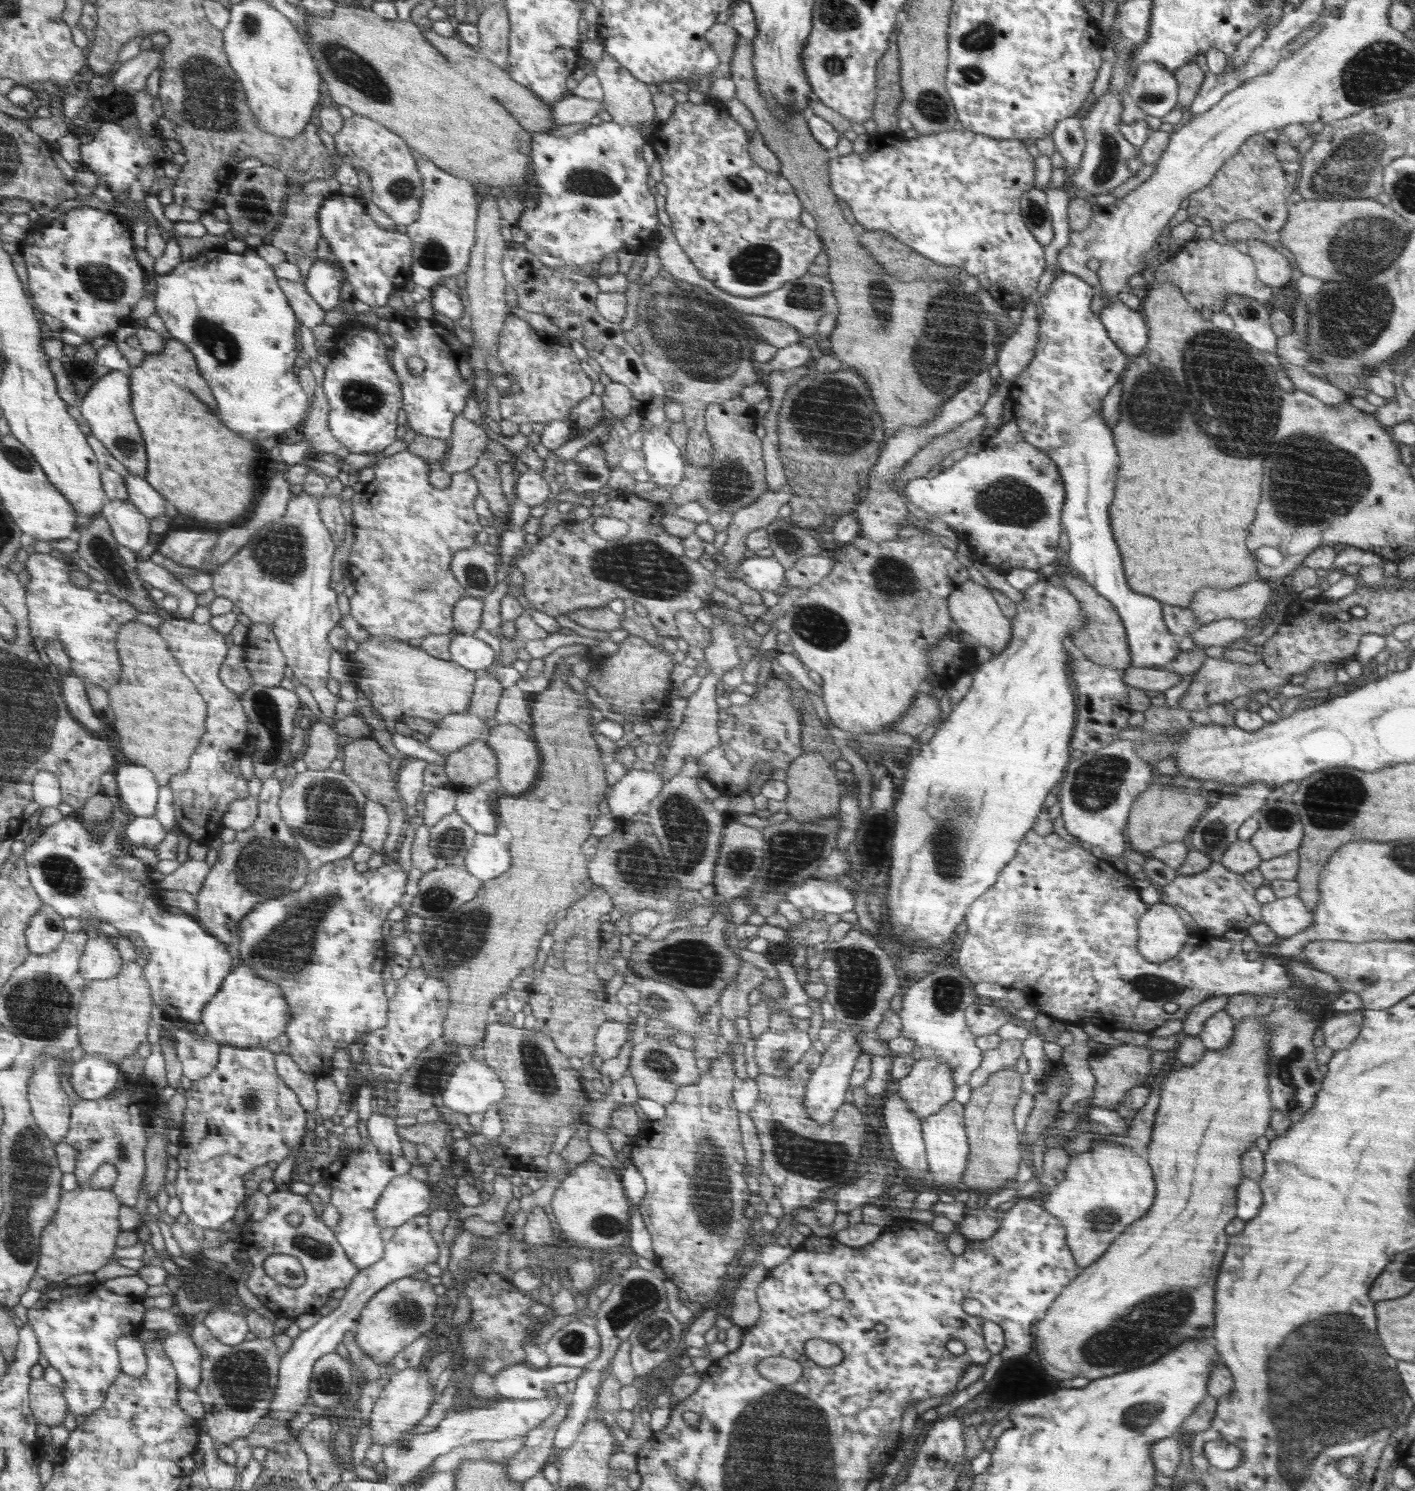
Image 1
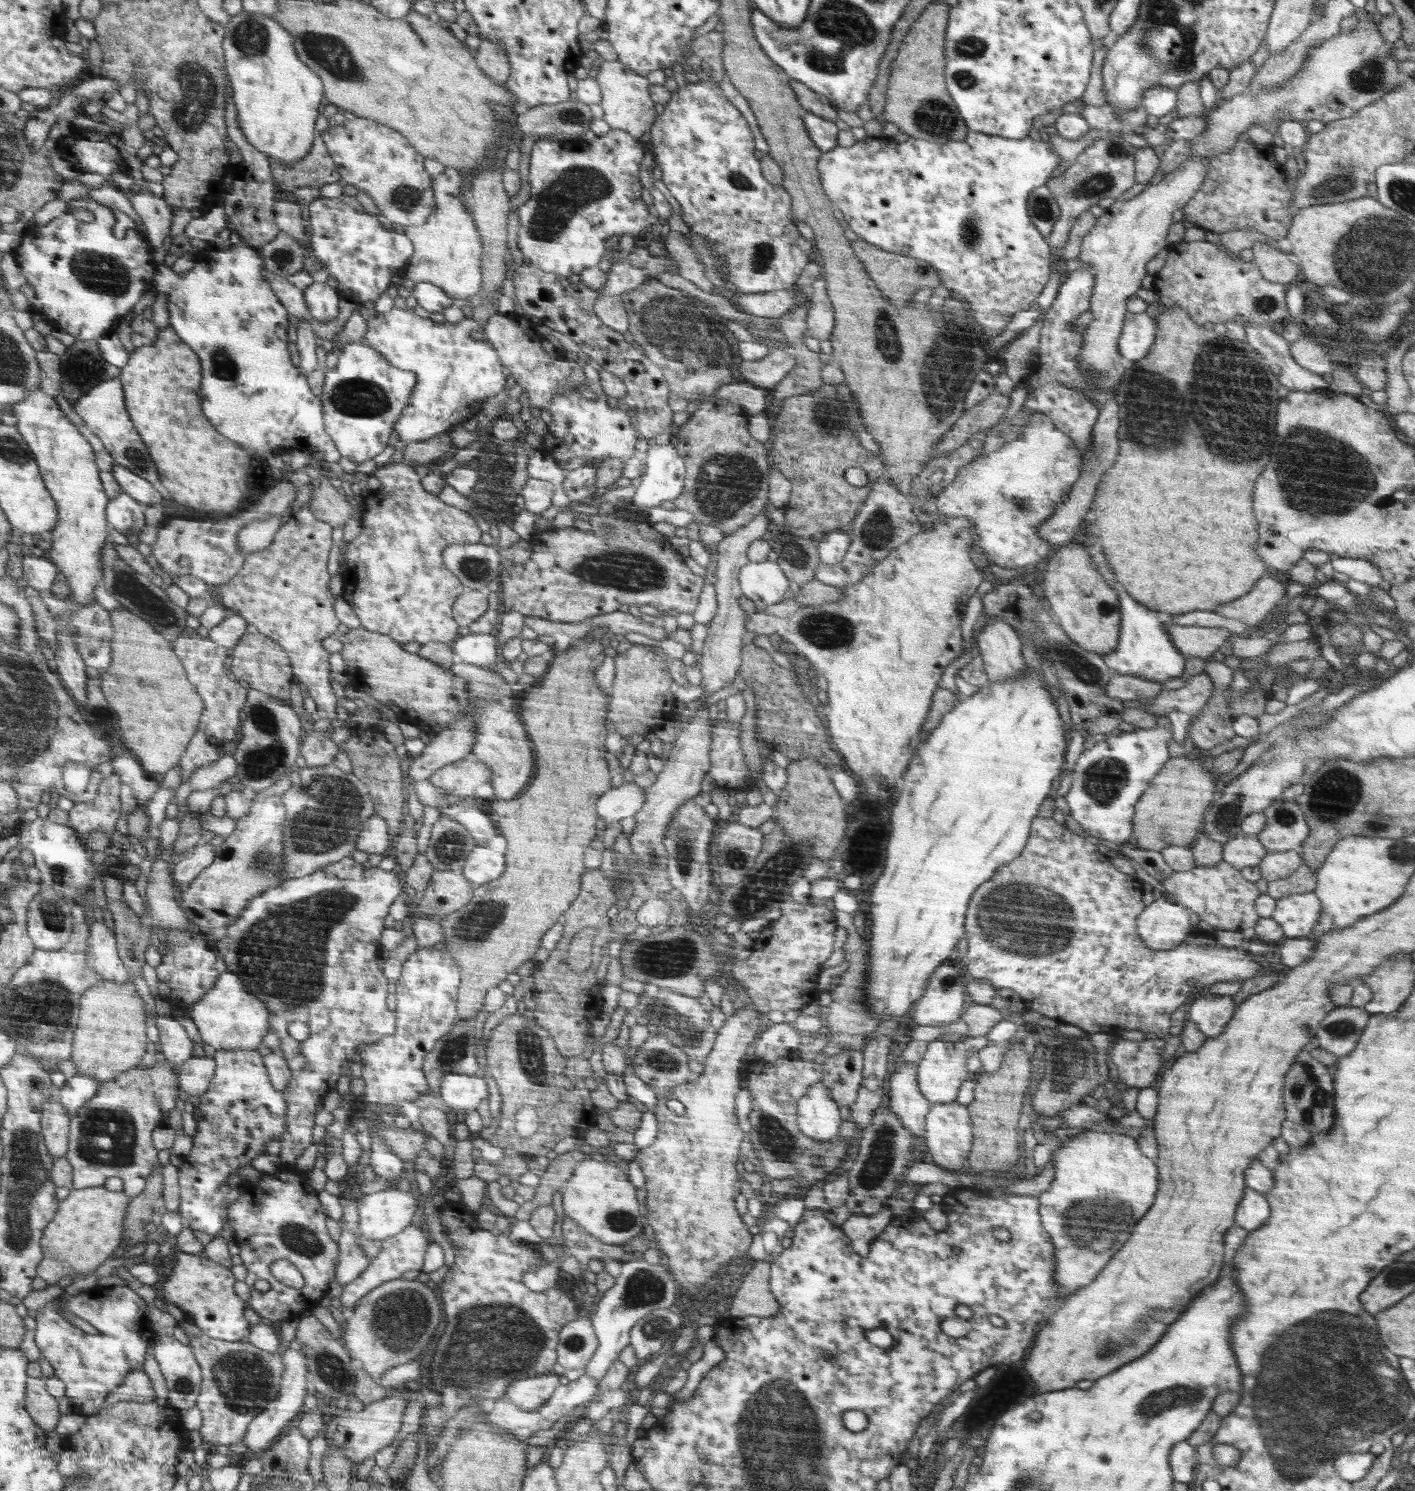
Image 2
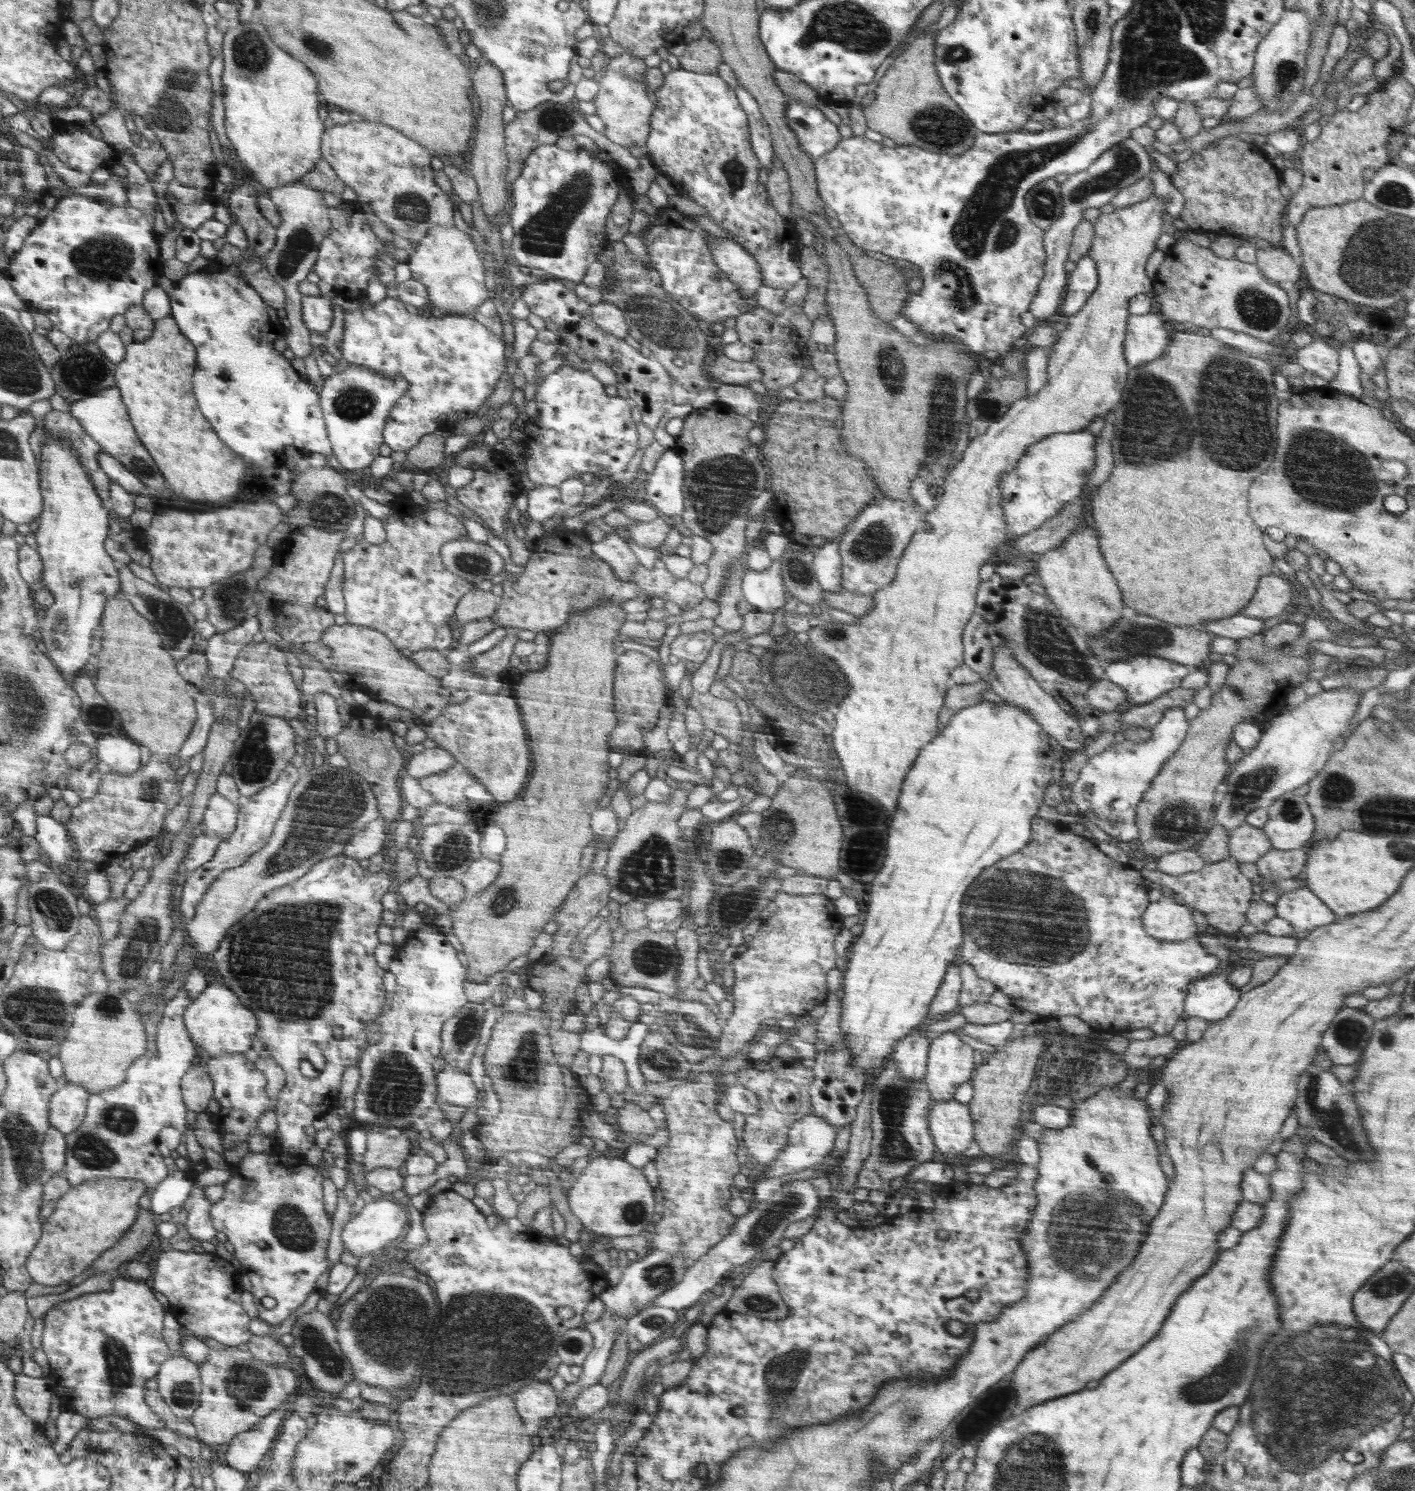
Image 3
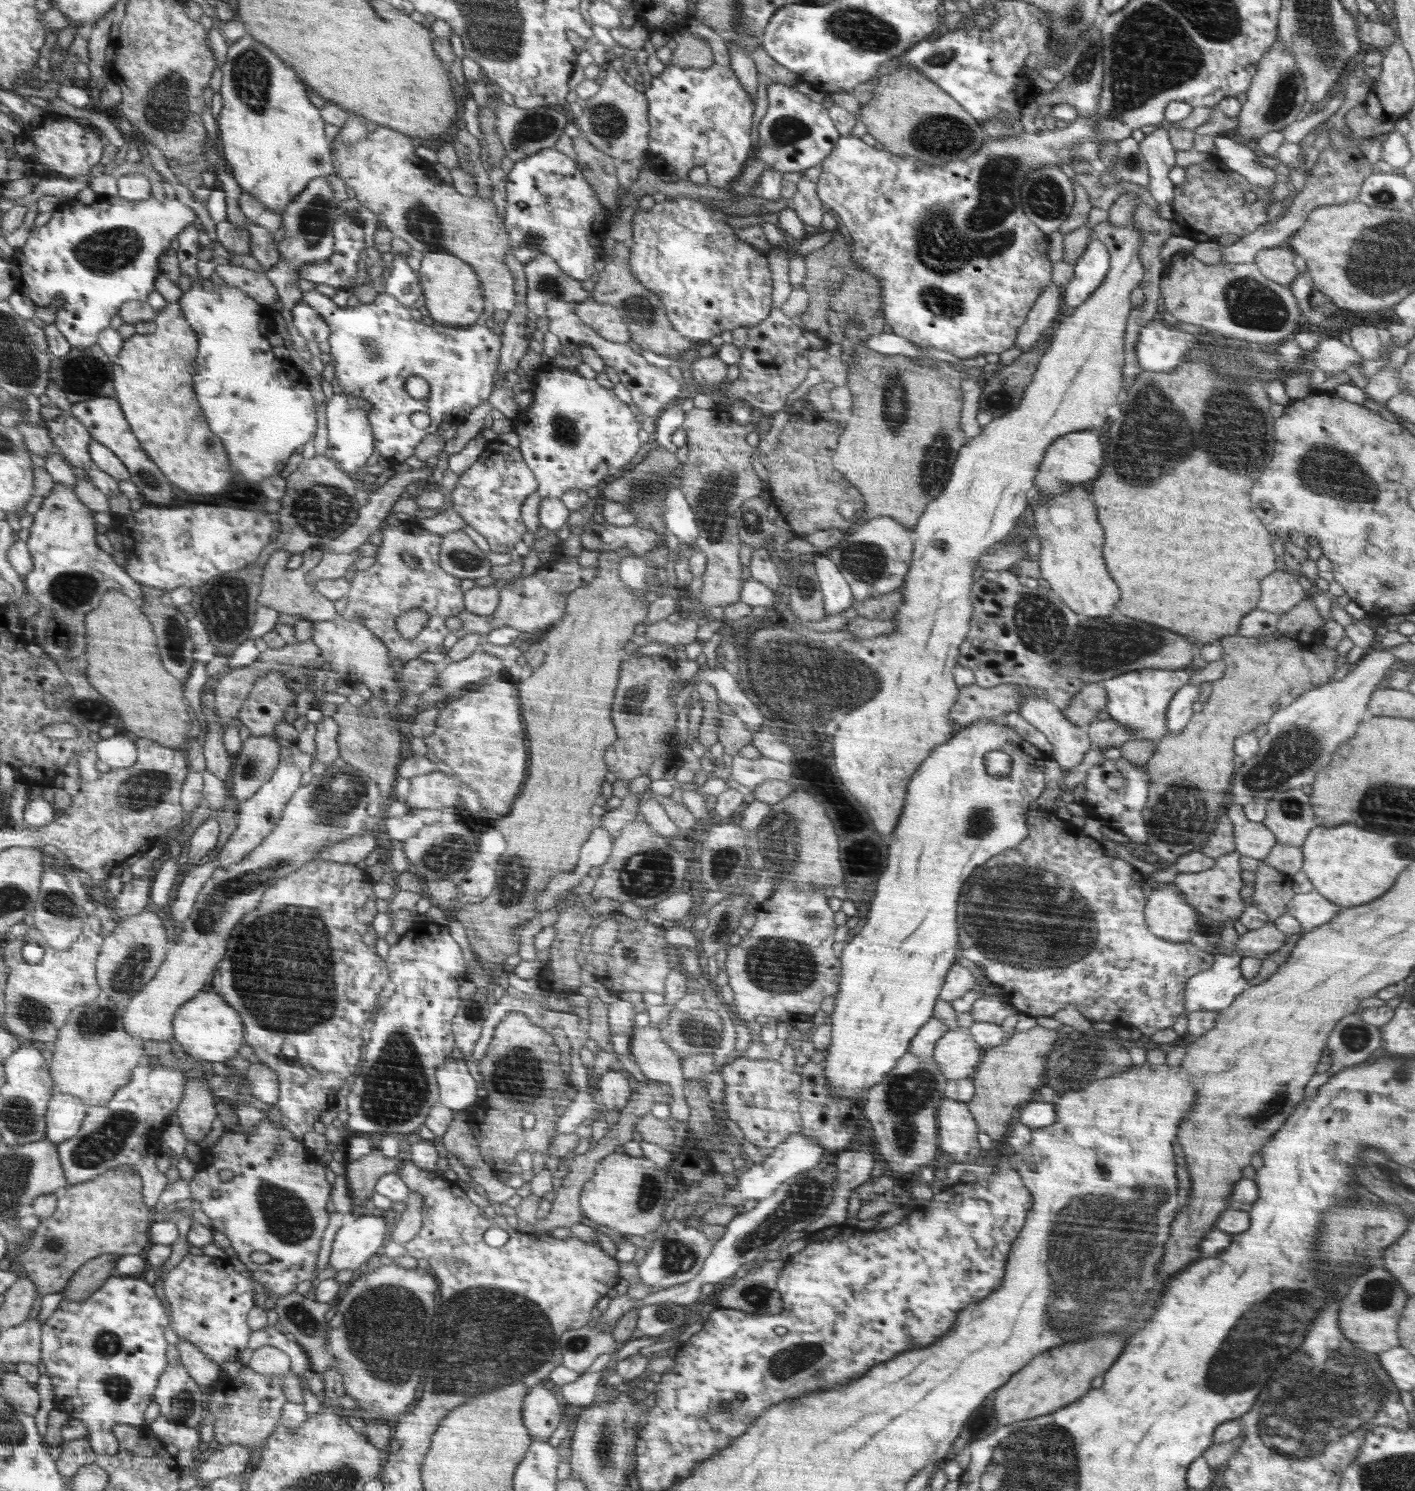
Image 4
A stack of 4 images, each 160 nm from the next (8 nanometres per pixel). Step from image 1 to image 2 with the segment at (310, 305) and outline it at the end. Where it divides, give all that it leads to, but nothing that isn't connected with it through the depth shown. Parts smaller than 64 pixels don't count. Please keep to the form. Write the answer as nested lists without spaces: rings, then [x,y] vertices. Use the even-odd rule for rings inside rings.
[[[267,269],[262,273],[266,277],[266,281],[276,291],[276,295],[278,300],[281,301],[282,306],[290,314],[293,314],[297,318],[300,317],[302,320],[308,320],[308,324],[314,320],[312,312],[309,312],[308,303],[305,300],[304,289],[298,288],[297,285],[292,284],[286,277],[279,277]]]

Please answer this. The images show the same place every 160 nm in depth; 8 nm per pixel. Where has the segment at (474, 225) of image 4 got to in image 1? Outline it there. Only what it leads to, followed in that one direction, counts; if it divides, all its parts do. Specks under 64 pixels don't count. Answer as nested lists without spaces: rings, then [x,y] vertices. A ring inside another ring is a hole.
[[[356,114],[344,120],[344,126],[333,139],[342,163],[351,164],[355,169],[368,173],[372,181],[372,202],[392,218],[396,225],[412,224],[420,214],[425,190],[421,172],[418,172],[412,149],[406,141],[377,121]]]

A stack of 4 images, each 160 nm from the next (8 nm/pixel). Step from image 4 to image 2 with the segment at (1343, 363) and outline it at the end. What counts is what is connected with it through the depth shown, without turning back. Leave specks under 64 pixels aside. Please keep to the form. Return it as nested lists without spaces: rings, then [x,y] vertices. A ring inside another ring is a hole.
[[[1301,338],[1289,343],[1289,349],[1293,359],[1302,368],[1311,370],[1314,374],[1324,376],[1333,371],[1333,361],[1322,346],[1314,344],[1310,338]]]

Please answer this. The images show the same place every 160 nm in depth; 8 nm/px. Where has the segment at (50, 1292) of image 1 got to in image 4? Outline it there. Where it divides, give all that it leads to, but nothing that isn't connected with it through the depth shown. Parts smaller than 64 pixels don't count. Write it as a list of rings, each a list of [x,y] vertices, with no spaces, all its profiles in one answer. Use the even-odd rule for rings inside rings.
[[[115,1275],[88,1300],[78,1302],[64,1298],[43,1325],[43,1367],[51,1378],[56,1405],[71,1414],[71,1418],[82,1420],[89,1426],[88,1439],[98,1454],[120,1454],[116,1428],[126,1425],[140,1427],[146,1422],[146,1412],[170,1366],[170,1343],[166,1340],[168,1326],[172,1326],[172,1318],[152,1284],[142,1276]]]

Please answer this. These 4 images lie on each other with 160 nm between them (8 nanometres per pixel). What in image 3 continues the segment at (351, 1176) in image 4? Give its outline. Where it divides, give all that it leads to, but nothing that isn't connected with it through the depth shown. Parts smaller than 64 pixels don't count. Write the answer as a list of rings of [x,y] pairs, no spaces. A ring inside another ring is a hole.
[[[372,1129],[367,1133],[367,1152],[361,1156],[362,1170],[370,1172],[374,1168],[401,1169],[413,1151],[410,1135],[391,1138],[382,1129]]]

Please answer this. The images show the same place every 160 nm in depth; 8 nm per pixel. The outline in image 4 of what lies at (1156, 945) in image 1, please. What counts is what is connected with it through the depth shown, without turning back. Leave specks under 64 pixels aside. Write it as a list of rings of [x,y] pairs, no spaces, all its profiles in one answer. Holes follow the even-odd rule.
[[[1172,886],[1154,889],[1143,912],[1148,930],[1170,942],[1186,942],[1197,934],[1198,912]]]

